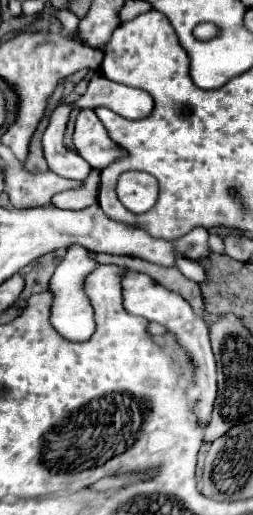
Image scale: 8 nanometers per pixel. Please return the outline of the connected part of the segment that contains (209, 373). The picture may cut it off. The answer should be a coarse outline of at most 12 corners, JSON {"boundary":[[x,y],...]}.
{"boundary":[[125,269],[123,305],[165,325],[197,365],[201,423],[217,393],[205,319],[179,293]]}

